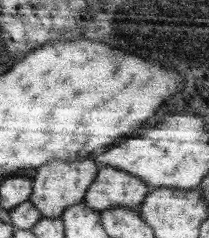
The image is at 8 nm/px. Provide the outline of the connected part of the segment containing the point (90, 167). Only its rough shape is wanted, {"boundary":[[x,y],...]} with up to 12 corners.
{"boundary":[[94,159],[55,161],[32,175],[28,199],[43,218],[84,201]]}

